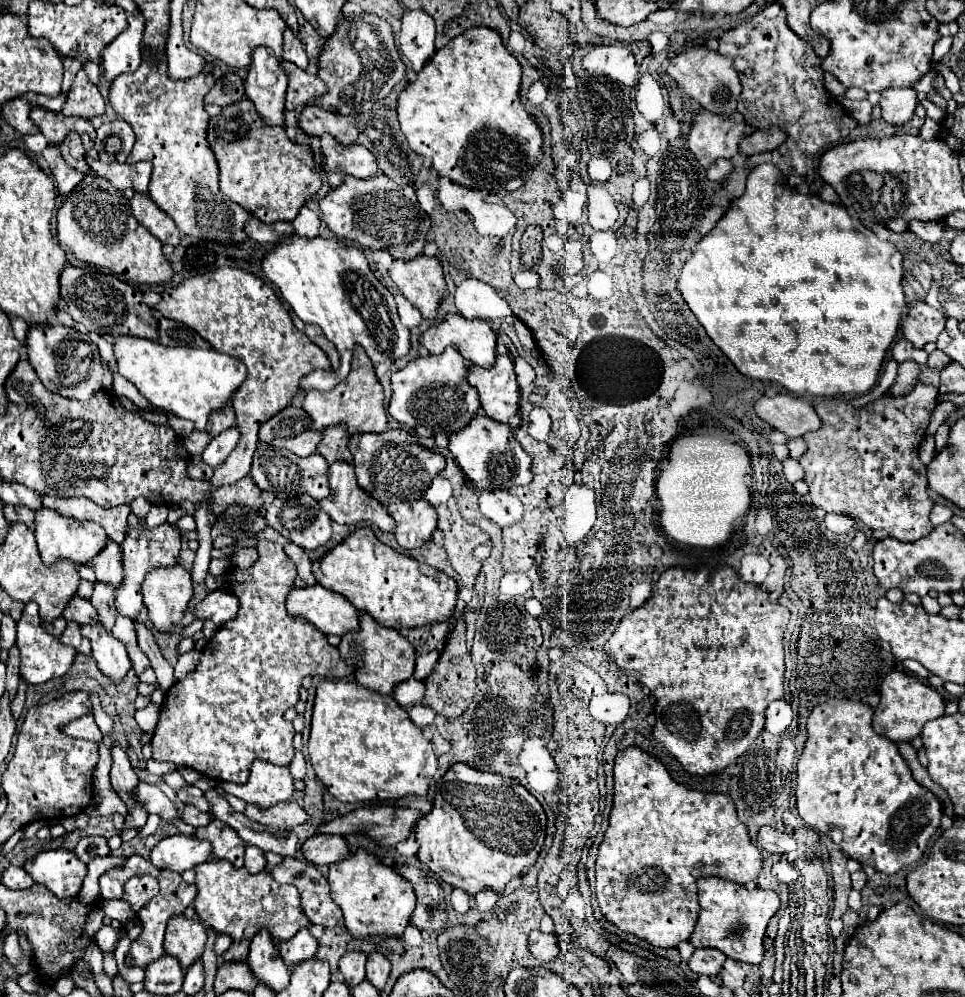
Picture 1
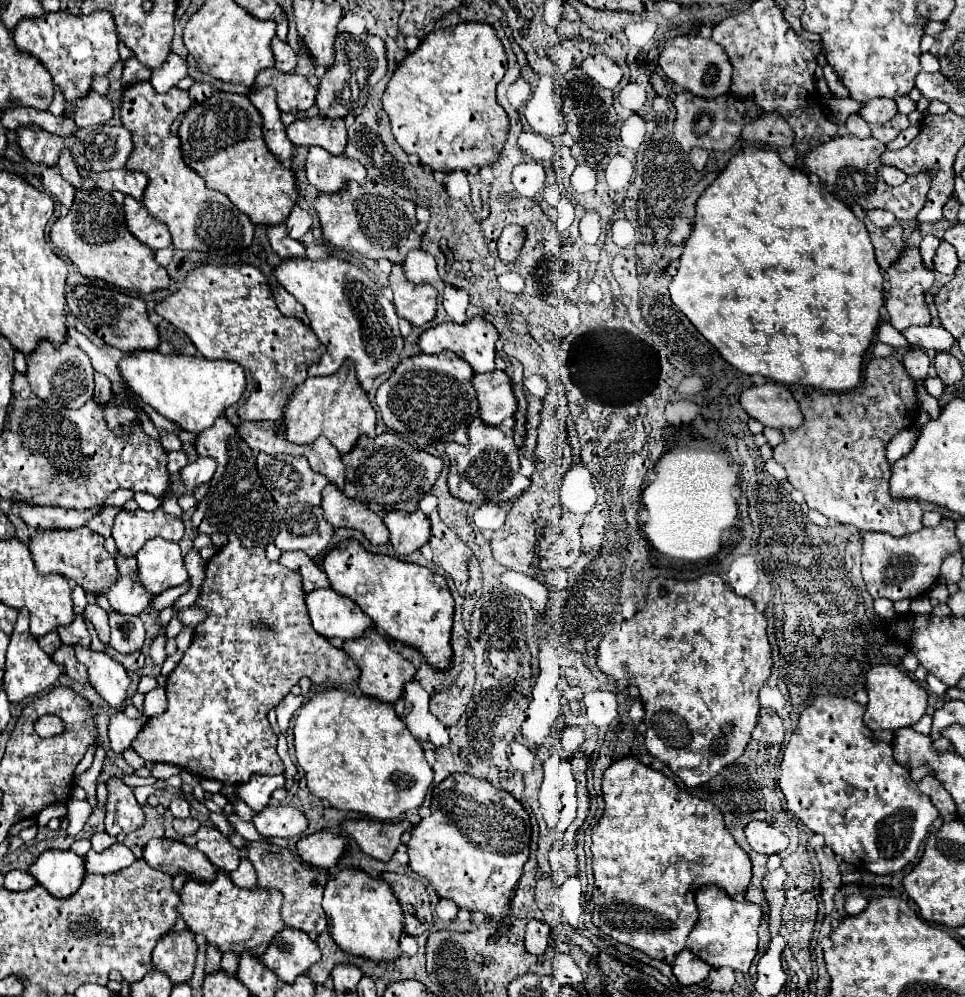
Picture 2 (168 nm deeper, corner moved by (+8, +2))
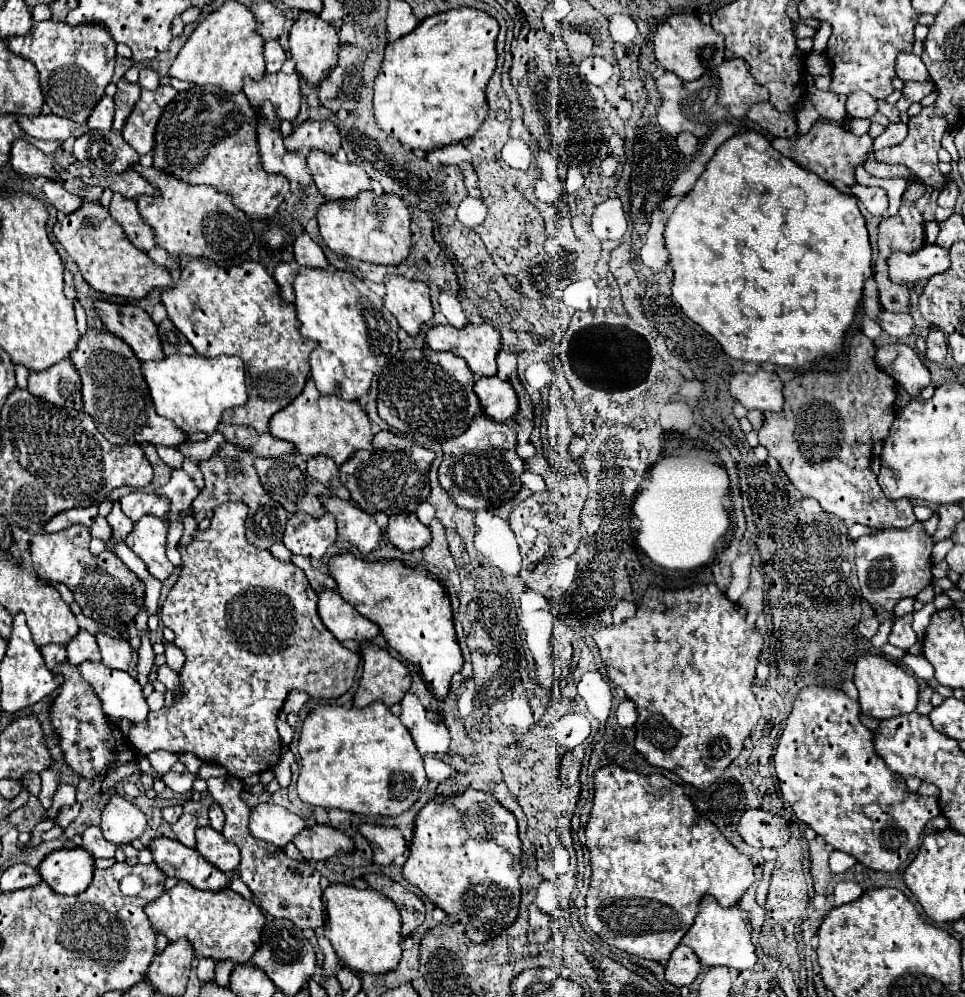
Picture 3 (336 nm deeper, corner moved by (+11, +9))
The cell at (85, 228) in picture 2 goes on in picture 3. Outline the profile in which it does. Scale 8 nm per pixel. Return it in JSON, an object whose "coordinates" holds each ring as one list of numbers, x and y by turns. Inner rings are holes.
{"coordinates":[[82,199,82,207,56,221,52,229,58,243,78,265,82,277,100,293,142,299,154,287,170,287,172,277,166,267,156,265,142,249,134,247,124,229,114,221,110,211,98,201]]}

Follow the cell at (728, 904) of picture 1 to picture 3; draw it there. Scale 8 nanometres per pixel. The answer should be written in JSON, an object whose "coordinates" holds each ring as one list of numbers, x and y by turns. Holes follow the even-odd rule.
{"coordinates":[[704,895,700,901,700,909,696,915,694,925,682,939,682,945,688,945,700,959,702,967,716,967,726,965,734,969,750,969,756,963,756,947,752,943,752,927,748,913,740,907,724,909,712,895]]}

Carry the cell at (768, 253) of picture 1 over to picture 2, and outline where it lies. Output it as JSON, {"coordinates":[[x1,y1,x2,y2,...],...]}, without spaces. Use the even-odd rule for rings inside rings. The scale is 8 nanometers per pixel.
{"coordinates":[[747,146,741,148,729,160,725,170,697,200,693,228,683,244,681,266,669,284,669,294,673,304,739,372,761,374,781,384,799,384,799,386,813,386,817,390,845,392,845,390,853,390,859,384,863,354,869,348,875,330,879,326,879,308,883,306,883,274,875,260,873,244,869,240,865,224,841,200,837,200,831,192,825,192,819,180,815,178,811,180,801,170,787,166,775,150,765,150,761,146]]}

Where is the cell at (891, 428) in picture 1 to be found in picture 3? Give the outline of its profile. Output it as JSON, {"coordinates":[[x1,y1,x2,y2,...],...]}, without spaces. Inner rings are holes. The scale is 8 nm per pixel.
{"coordinates":[[856,335,846,349,842,359,842,369,828,373,828,371,810,371,796,375,790,383,784,385,784,411,782,413,764,413,764,425,758,431,760,445,768,449,768,453,780,463,792,485,804,495,816,499,824,511,838,515,844,521,854,521,860,525,868,525,872,529,906,529,910,527,916,517,912,511,912,503,908,499,890,501,884,497,876,475,870,469,872,459,872,445,888,437,888,431,896,419,896,381,882,373,876,365,876,343,866,335]]}

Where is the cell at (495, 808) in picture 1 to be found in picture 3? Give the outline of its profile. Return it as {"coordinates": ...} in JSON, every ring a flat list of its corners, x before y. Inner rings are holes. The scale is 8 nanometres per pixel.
{"coordinates":[[466,789,460,795,434,797,418,813,414,823,414,835,410,843,408,861,402,867,404,877,416,885,426,897,434,901,436,907,444,909,448,915,456,915,464,923,470,941,488,941,496,937,506,925,514,923,520,905,520,855,522,843,518,839,518,823,514,813,502,807,492,793]]}

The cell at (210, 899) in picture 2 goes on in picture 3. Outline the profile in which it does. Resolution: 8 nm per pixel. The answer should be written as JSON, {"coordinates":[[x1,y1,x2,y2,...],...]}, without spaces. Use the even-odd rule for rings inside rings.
{"coordinates":[[178,881,174,889,146,905,146,915,154,929,164,933,168,941,186,937,190,939,198,957,212,957,214,961,232,959,236,963,250,961,260,945,260,933,266,923,264,911,254,901,244,899,236,891,202,891,186,881]]}

